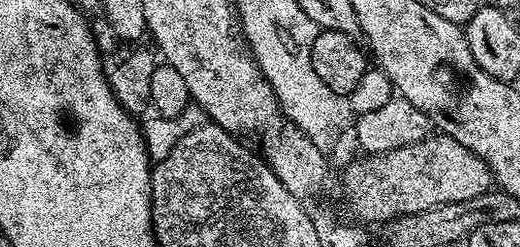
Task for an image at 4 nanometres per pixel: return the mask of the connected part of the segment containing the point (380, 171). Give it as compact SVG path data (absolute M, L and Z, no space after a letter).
M442 134L363 159L367 160L355 160L344 170L343 196L348 210L356 216L352 217L367 226L379 226L384 220L432 210L445 203L468 201L493 188L490 166L473 150Z

